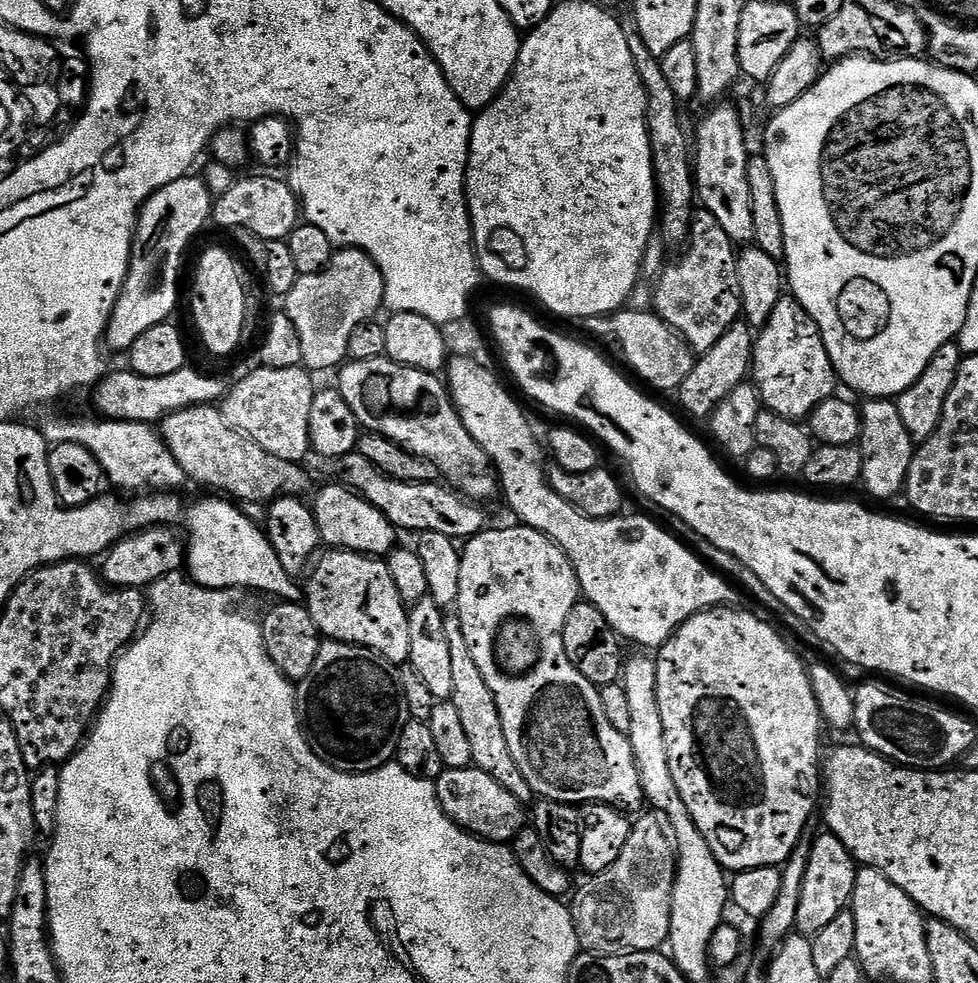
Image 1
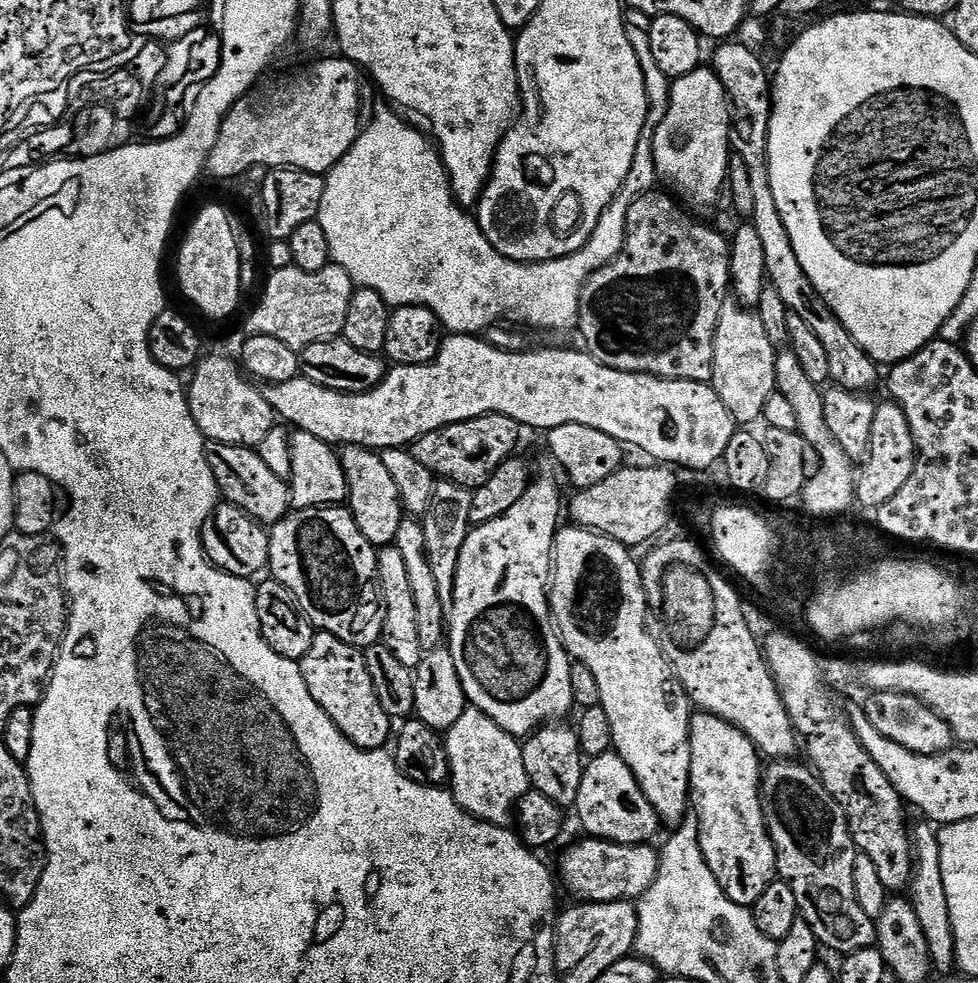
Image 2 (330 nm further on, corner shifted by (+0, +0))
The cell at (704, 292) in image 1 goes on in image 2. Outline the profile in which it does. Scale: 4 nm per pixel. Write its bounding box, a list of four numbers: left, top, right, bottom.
[578,190,730,384]

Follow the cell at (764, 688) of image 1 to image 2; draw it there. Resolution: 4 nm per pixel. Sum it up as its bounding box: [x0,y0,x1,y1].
[690,711,777,909]

